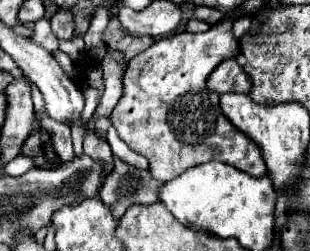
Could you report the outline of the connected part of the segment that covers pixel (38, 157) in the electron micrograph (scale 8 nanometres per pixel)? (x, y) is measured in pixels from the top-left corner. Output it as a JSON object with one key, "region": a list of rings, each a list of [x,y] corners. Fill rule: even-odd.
{"region":[[[36,116],[34,128],[28,136],[28,140],[22,146],[22,154],[34,160],[36,168],[58,168],[62,162],[58,160],[58,154],[54,150],[54,146],[50,144],[50,134],[40,126],[40,120]]]}

